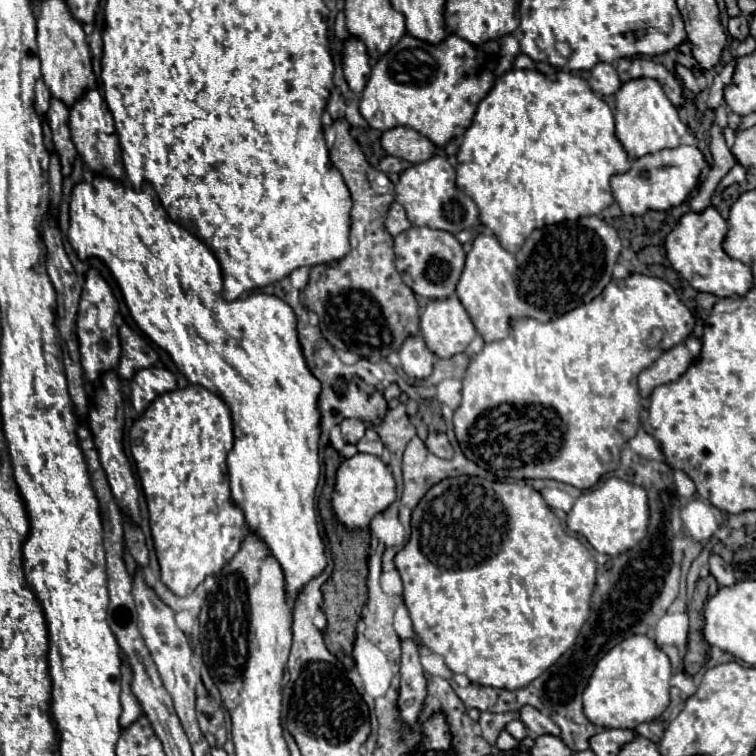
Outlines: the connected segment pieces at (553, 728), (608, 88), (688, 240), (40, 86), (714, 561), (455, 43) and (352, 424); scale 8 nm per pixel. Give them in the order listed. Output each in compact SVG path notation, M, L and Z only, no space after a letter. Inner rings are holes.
M524 706L520 710L520 720L524 722L524 726L528 728L528 732L532 736L542 736L542 734L552 734L552 736L560 736L560 728L558 724L554 724L554 720L550 720L548 716L544 716L542 712L538 712L532 706Z
M598 62L592 72L590 72L590 80L588 80L590 88L602 96L606 94L614 94L618 92L618 88L622 86L620 78L618 78L618 72L612 64L606 64L606 62Z
M708 206L702 214L688 212L680 218L678 226L666 236L666 256L670 258L670 264L690 282L692 288L698 292L708 292L718 298L738 298L746 296L746 292L752 288L752 272L750 266L742 264L740 260L734 260L732 256L726 256L726 250L722 248L722 240L726 240L728 224L726 220Z
M42 78L36 80L36 88L34 88L34 92L36 92L36 98L34 98L36 114L38 114L40 118L44 118L44 114L48 112L48 106L50 106L50 90L46 88L46 84L44 84Z
M716 554L710 556L710 572L712 572L712 576L716 578L718 586L730 588L730 584L736 584L736 582L738 582L738 580L734 578L734 570L730 568L730 564L726 564L726 562L724 562L720 556L716 556Z
M406 34L372 68L362 92L360 114L376 130L410 126L436 146L444 146L450 138L464 136L466 128L470 128L478 102L492 88L492 68L494 62L488 62L478 46L456 34L450 34L438 46Z
M348 418L348 420L344 420L344 422L340 424L340 430L342 430L342 438L344 438L346 444L358 444L358 440L360 440L360 438L364 436L364 432L366 432L366 424L360 422L360 420Z

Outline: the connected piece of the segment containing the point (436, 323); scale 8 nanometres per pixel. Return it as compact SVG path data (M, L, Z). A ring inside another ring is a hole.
M458 296L430 300L422 312L420 328L426 346L440 358L464 352L466 346L478 336Z

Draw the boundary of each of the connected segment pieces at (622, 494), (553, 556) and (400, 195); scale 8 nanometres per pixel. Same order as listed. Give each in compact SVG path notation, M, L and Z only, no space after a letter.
M608 478L600 488L584 492L568 512L568 528L580 536L584 536L592 548L600 554L620 556L628 552L646 536L646 524L650 518L648 496L642 486L624 482L620 478Z
M456 476L438 482L434 488L426 492L420 500L418 508L412 514L412 534L408 544L396 554L394 562L404 582L404 604L408 606L410 618L414 622L414 632L418 638L436 654L440 654L446 666L454 674L466 674L470 682L490 688L524 688L530 680L536 680L550 664L554 664L568 648L574 646L582 624L586 624L590 616L590 596L596 586L596 562L590 550L578 540L564 532L560 518L550 510L544 502L542 494L534 490L530 484L514 484L514 482L488 482L478 476Z
M432 156L430 160L422 164L414 164L408 170L400 174L400 182L396 184L396 202L400 202L408 214L408 220L414 226L428 226L428 228L438 228L446 230L452 234L458 234L460 230L470 230L474 220L478 220L478 206L470 196L466 196L458 186L456 186L456 170L450 166L446 156Z

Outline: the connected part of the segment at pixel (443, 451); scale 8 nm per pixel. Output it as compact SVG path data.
M430 432L430 434L426 436L424 444L426 444L426 448L428 448L432 454L436 454L438 458L452 458L452 454L454 454L454 450L452 450L446 434L442 434L442 432Z

